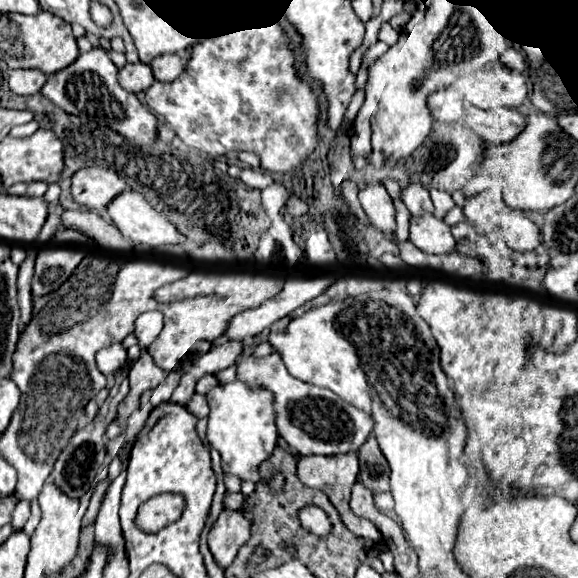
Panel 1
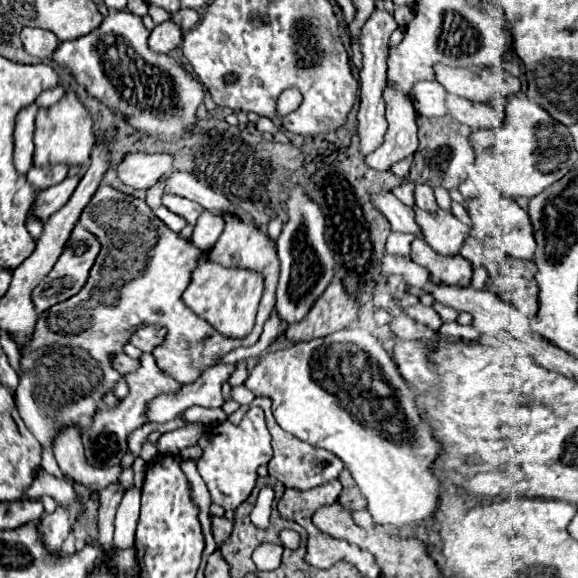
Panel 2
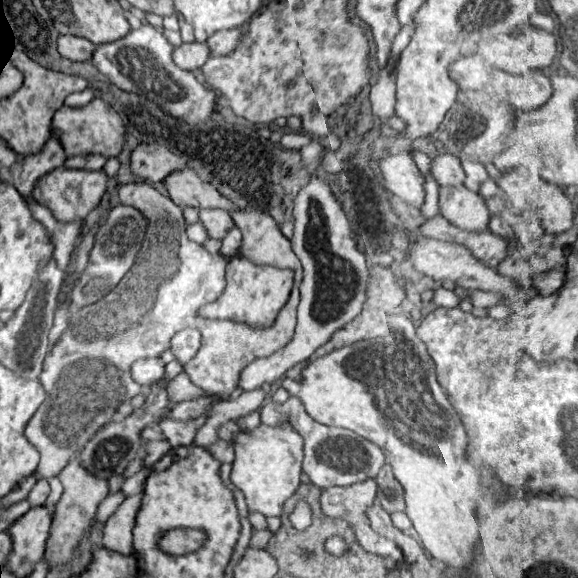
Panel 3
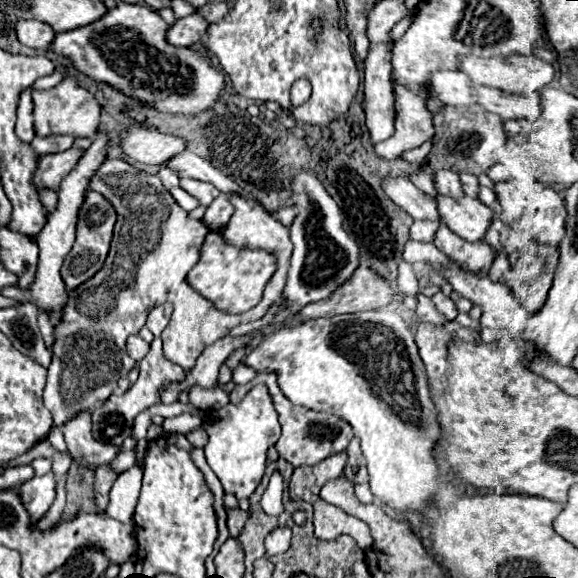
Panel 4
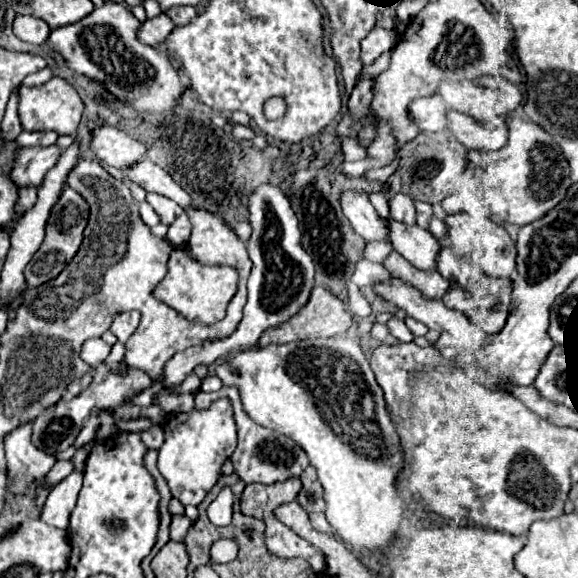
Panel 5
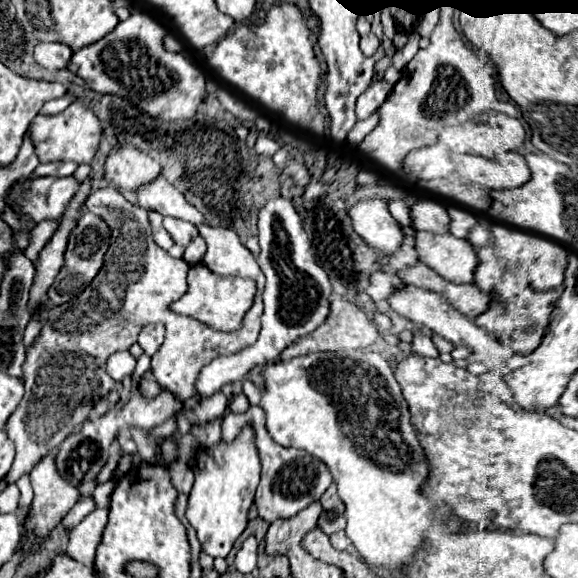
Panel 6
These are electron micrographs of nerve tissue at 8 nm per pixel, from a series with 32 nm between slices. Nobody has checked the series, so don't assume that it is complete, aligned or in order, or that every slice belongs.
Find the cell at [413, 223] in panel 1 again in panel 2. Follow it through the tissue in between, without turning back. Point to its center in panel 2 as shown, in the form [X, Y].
[443, 231]

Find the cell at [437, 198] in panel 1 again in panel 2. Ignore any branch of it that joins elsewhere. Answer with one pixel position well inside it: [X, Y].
[444, 199]

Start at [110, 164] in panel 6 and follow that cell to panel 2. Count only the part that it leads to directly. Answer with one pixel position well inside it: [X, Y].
[144, 170]

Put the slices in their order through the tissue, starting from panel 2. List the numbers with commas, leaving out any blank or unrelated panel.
2, 4, 5, 6, 3, 1

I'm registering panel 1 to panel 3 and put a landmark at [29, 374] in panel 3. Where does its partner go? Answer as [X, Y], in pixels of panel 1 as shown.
[3, 373]

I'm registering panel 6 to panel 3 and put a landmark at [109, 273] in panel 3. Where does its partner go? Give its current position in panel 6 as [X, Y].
[80, 273]

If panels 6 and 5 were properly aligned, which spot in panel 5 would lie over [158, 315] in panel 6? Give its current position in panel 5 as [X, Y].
[135, 301]

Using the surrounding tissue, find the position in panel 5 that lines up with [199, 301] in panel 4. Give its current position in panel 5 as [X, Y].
[168, 312]

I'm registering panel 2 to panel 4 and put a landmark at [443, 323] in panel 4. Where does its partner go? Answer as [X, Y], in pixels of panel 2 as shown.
[426, 334]

